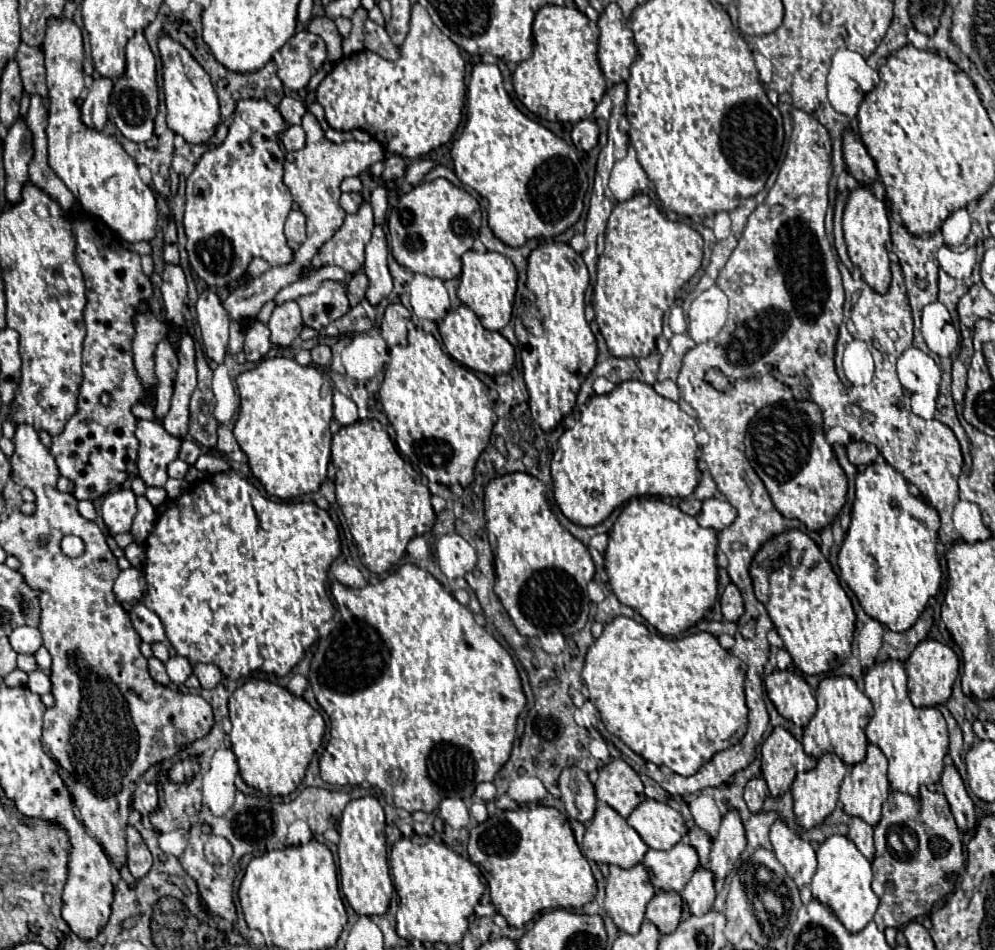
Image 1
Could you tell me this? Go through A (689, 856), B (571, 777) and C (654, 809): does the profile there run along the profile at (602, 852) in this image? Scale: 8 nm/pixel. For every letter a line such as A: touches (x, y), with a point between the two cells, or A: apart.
A: touches (644, 855)
B: touches (594, 814)
C: touches (637, 832)

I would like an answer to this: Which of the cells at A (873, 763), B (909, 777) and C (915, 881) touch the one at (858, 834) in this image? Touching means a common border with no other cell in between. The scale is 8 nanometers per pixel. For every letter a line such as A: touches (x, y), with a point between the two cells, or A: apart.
A: touches (864, 821)
B: apart
C: touches (873, 845)

